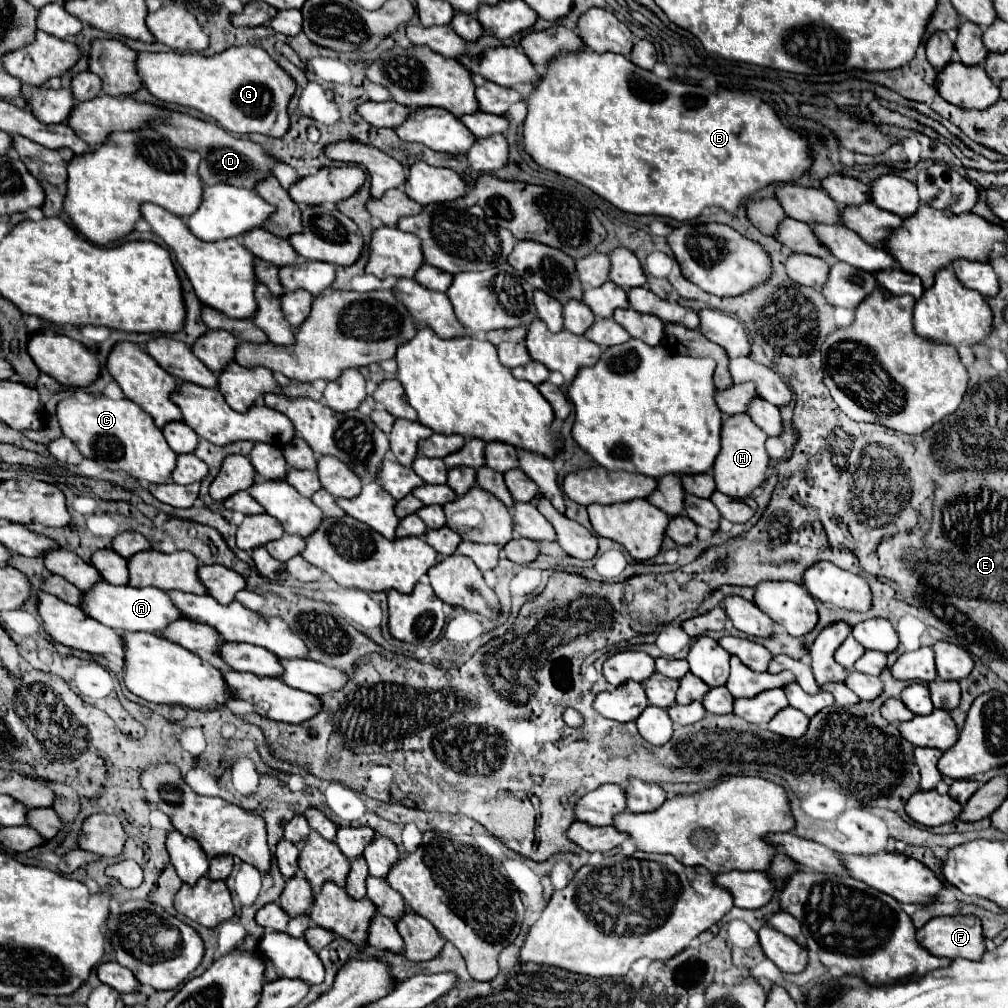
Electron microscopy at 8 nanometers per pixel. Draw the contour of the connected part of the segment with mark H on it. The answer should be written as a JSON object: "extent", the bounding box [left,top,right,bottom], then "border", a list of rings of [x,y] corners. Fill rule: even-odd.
{"extent":[712,414,770,500],"border":[[[736,414],[724,420],[722,450],[712,468],[718,492],[736,500],[746,500],[752,496],[756,488],[760,488],[766,482],[766,470],[768,470],[768,460],[770,460],[764,450],[766,438],[768,436],[750,420],[748,414]]]}

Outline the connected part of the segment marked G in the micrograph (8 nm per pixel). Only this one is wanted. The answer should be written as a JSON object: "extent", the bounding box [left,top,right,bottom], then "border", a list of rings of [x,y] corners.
{"extent":[138,46,296,138],"border":[[[236,46],[216,56],[180,52],[138,54],[138,74],[160,102],[196,108],[228,132],[260,132],[280,138],[290,128],[288,104],[296,82],[260,46]]]}

